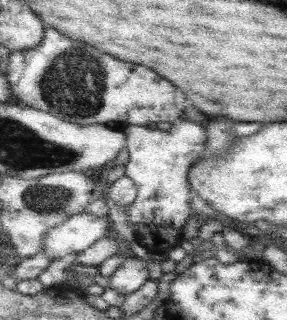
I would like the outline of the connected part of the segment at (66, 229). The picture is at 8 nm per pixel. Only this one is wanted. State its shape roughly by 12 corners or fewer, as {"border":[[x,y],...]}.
{"border":[[107,215],[69,216],[43,239],[53,261],[106,237]]}

